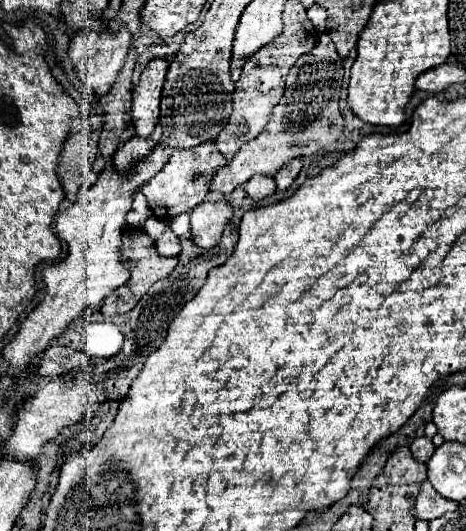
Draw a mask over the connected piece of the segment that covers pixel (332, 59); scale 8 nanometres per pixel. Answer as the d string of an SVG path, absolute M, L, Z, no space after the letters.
M326 33L320 35L318 45L294 63L286 77L286 91L278 109L272 111L272 117L264 131L254 139L242 145L242 149L234 155L234 159L216 171L210 181L210 193L228 195L242 183L250 181L254 175L270 175L274 177L280 169L284 169L292 159L300 159L304 155L312 155L326 145L334 143L342 135L342 115L338 109L340 89L342 89L344 67L342 59L336 53L334 43Z

